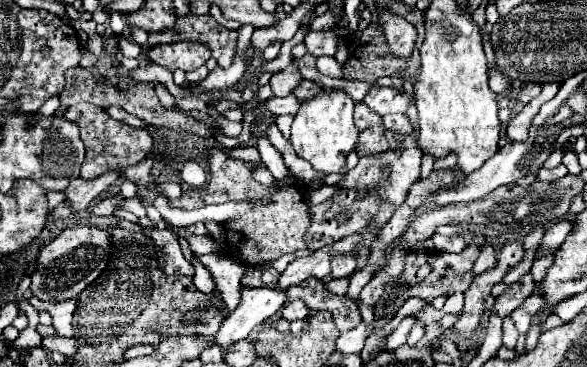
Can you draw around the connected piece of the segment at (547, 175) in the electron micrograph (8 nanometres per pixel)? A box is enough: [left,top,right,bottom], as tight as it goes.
[536,163,568,182]

